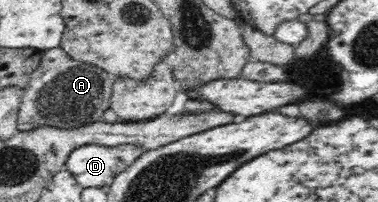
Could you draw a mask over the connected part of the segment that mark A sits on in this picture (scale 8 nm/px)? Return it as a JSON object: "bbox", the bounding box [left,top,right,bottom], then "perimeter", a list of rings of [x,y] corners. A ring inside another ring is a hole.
{"bbox":[18,47,116,131],"perimeter":[[[61,47],[45,50],[41,53],[41,63],[30,73],[27,88],[21,93],[18,131],[31,131],[39,126],[77,129],[101,121],[104,111],[110,107],[115,81],[116,75],[71,59]]]}

